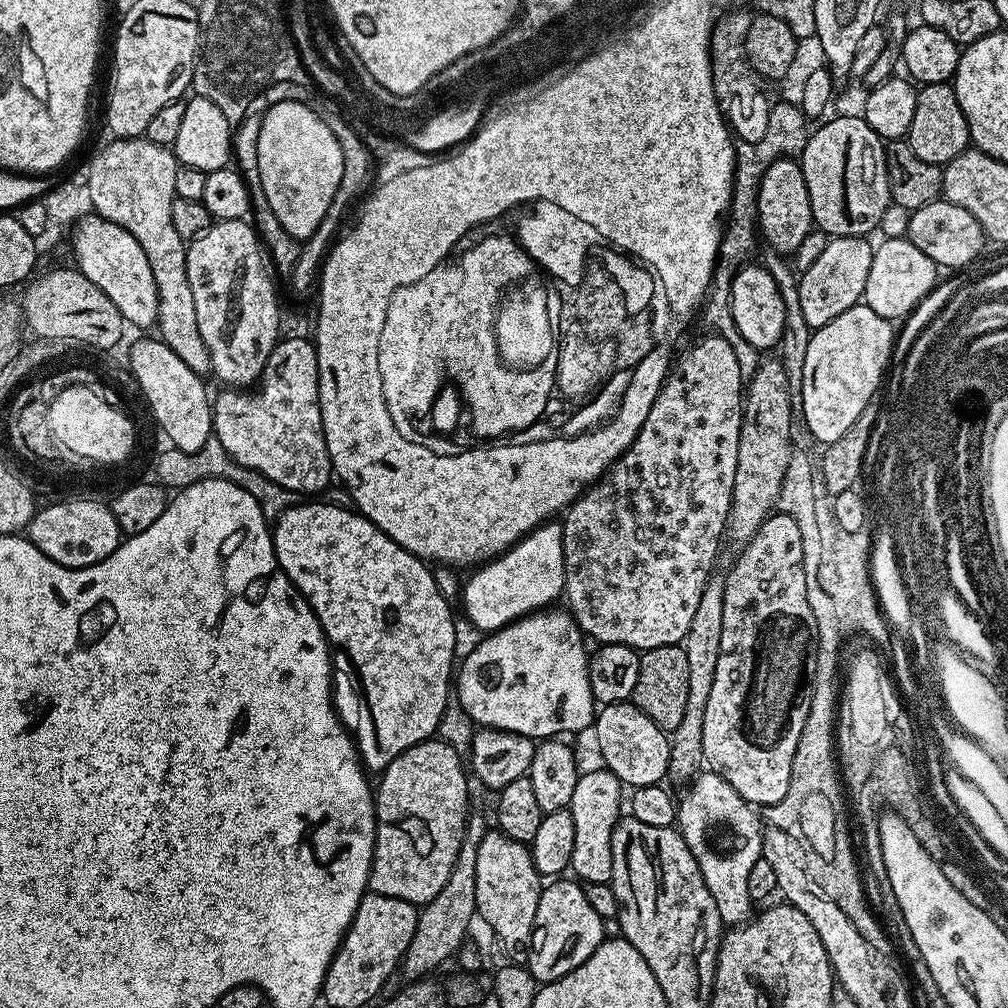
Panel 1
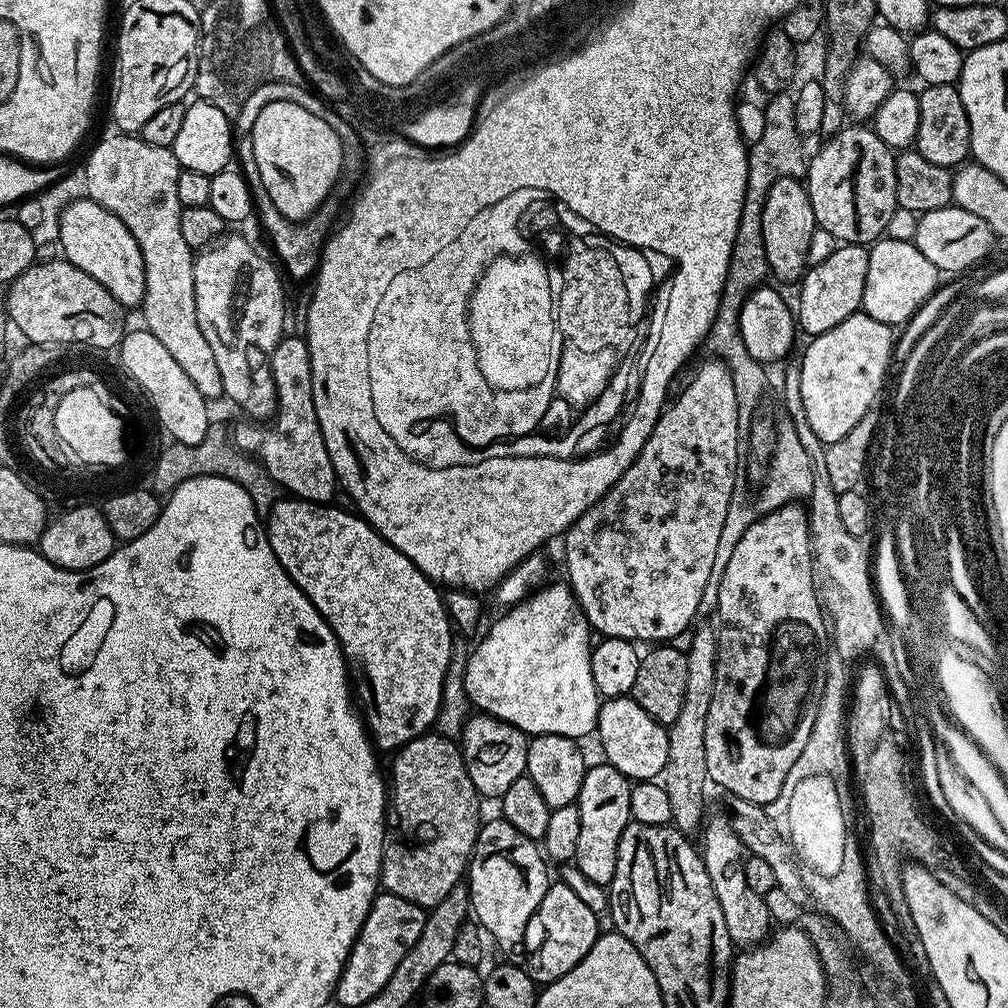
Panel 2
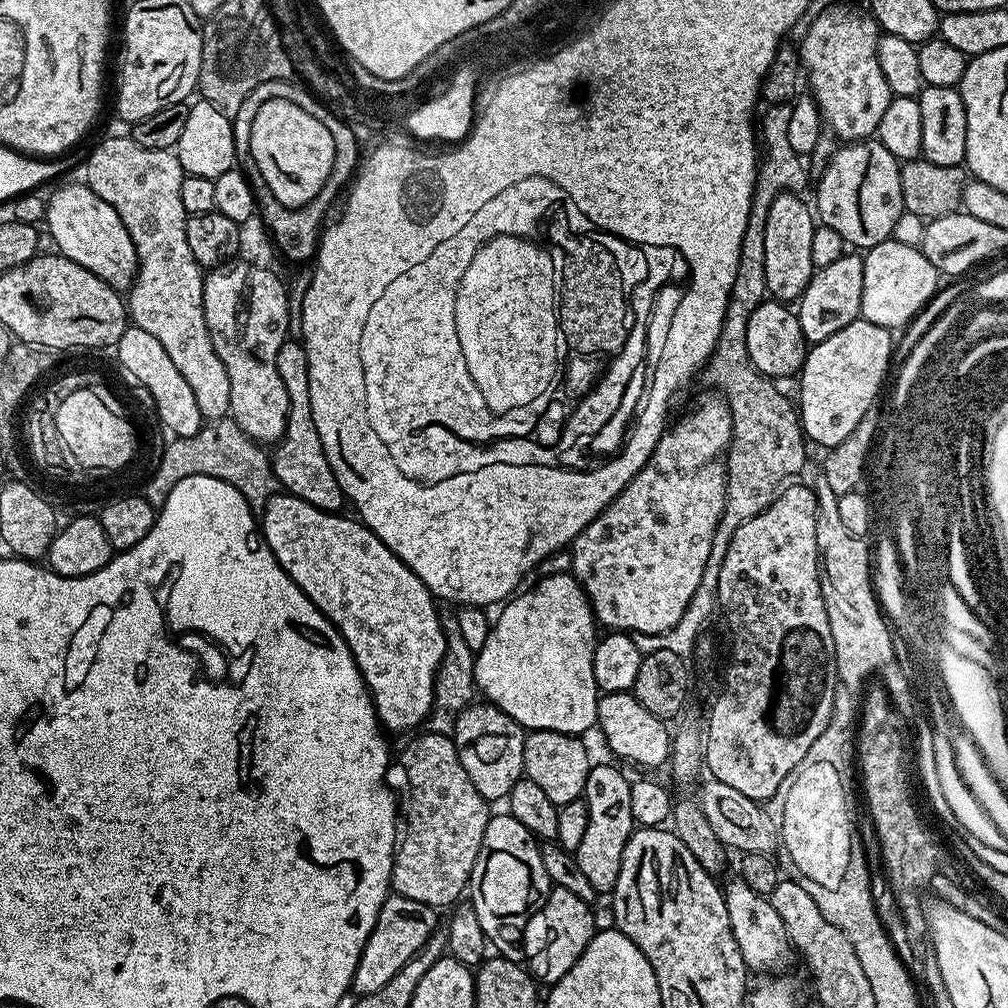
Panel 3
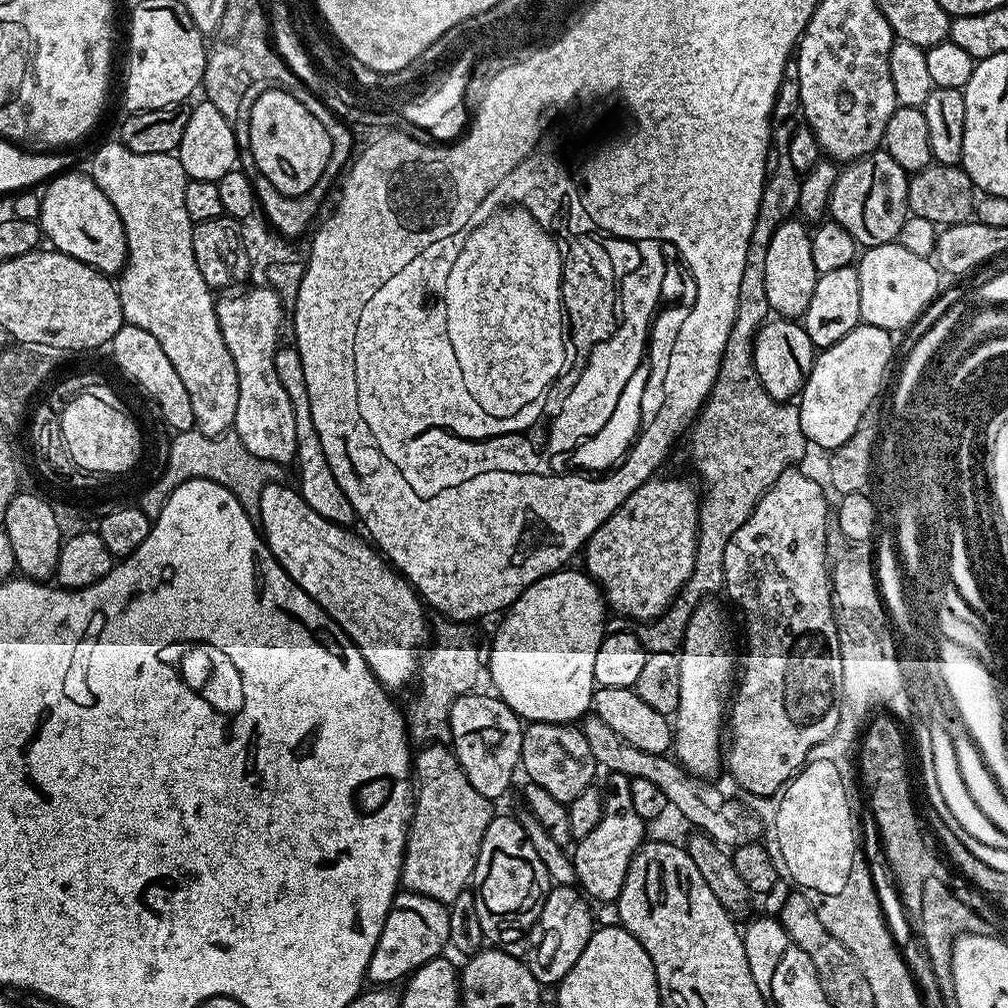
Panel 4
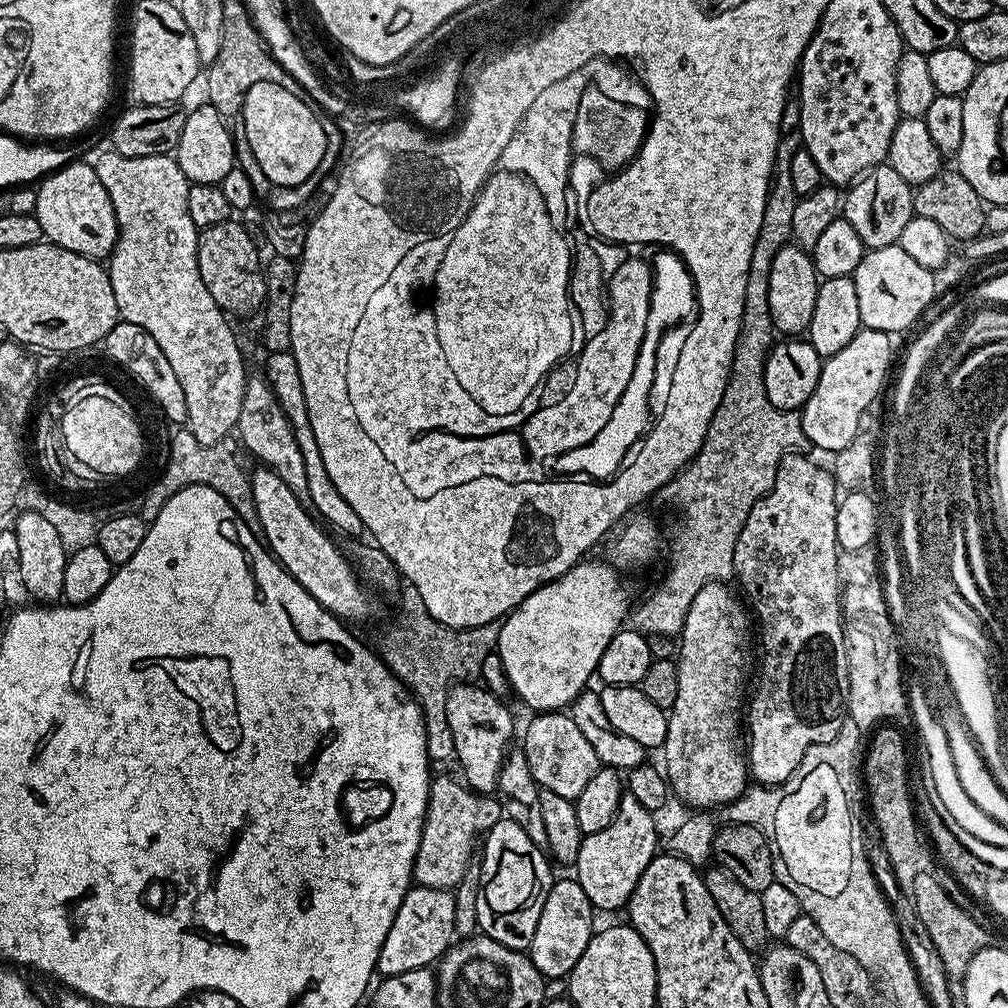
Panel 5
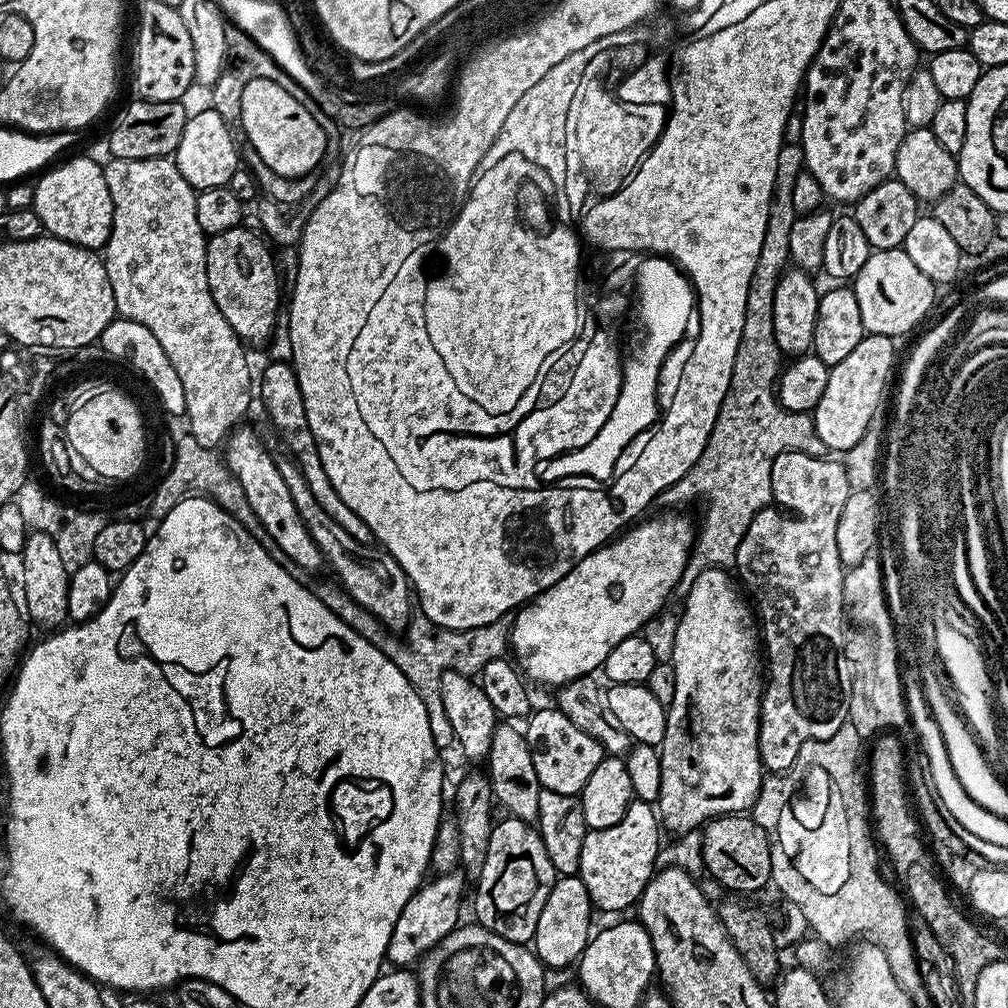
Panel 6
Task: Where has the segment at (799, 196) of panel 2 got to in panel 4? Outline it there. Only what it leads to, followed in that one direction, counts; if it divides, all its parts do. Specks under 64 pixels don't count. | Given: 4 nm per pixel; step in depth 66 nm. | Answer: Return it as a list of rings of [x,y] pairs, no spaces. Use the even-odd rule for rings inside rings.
[[[801,219],[784,220],[775,230],[767,246],[765,289],[769,309],[781,319],[801,319],[810,306],[818,275],[812,253],[812,232]]]

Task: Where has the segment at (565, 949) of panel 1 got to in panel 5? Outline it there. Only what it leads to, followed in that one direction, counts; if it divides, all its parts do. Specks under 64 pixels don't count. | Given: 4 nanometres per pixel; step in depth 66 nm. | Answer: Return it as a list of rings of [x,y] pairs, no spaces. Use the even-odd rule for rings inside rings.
[[[575,878],[557,879],[553,883],[550,894],[546,894],[546,906],[542,906],[542,918],[538,918],[538,930],[534,930],[530,955],[532,965],[545,978],[551,976],[567,977],[573,966],[582,958],[582,950],[594,935],[592,928],[594,909],[590,898],[586,898],[586,890]]]

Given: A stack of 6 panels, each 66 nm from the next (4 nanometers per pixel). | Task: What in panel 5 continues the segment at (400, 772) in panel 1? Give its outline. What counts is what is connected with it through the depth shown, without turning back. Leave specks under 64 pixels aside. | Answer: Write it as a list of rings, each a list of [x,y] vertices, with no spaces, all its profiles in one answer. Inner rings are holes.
[[[433,775],[428,785],[428,809],[412,871],[413,881],[421,888],[457,888],[467,863],[477,851],[478,841],[503,818],[500,801],[495,795],[473,792],[457,777]]]

